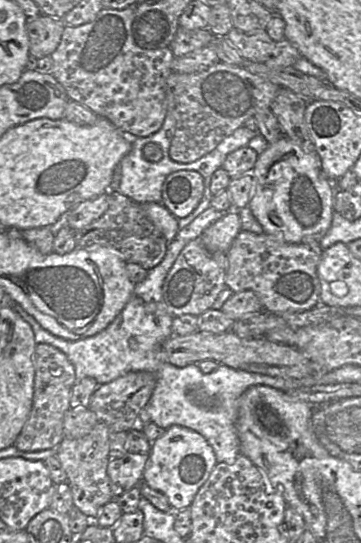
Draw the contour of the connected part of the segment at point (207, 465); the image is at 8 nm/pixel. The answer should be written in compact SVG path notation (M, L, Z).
M173 425L152 442L143 471L143 482L163 493L174 512L189 508L201 486L217 464L213 448L198 432Z

